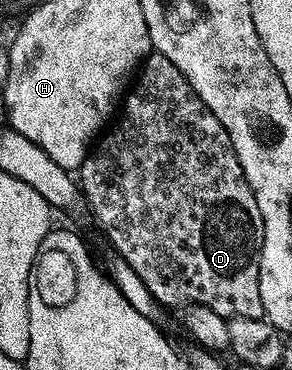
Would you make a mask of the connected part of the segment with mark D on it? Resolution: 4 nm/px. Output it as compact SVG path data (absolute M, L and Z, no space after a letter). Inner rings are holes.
M153 51L146 54L146 60L137 70L136 76L121 102L117 117L113 122L114 130L110 134L107 132L97 142L98 149L96 145L87 152L82 168L76 173L82 194L90 206L93 220L96 225L98 221L99 227L106 232L111 247L115 249L113 252L131 265L132 270L136 271L140 279L144 281L144 287L148 287L148 291L160 305L165 307L203 305L216 311L216 315L227 319L231 317L243 317L244 319L264 317L264 303L260 303L260 283L258 282L260 247L262 246L260 207L256 207L256 195L252 191L252 187L248 187L248 179L240 167L240 159L236 159L232 139L228 135L228 131L224 131L220 119L216 119L216 115L212 115L212 111L202 102L200 95L196 95L196 91L190 86L188 79L184 79L180 67L176 67L176 63L172 63L172 59Z

